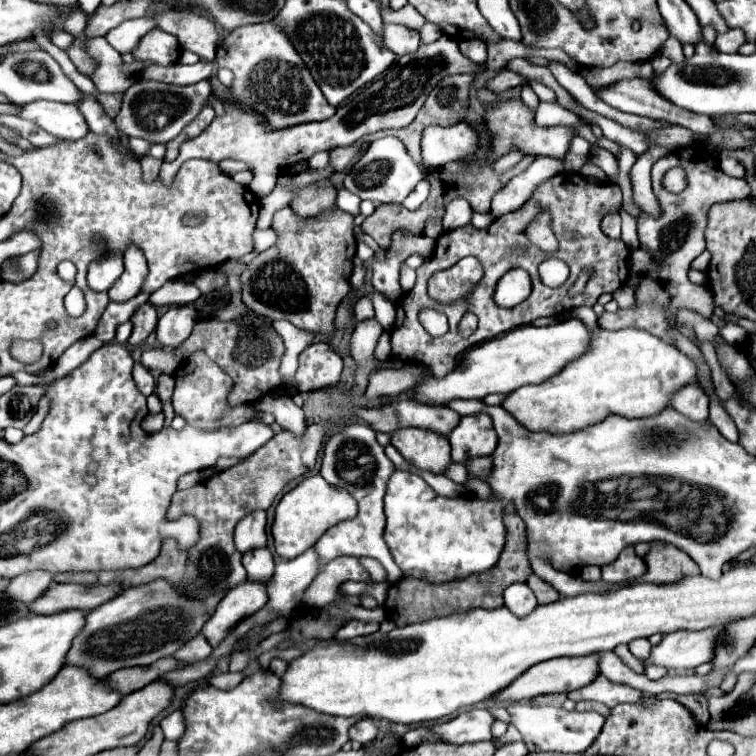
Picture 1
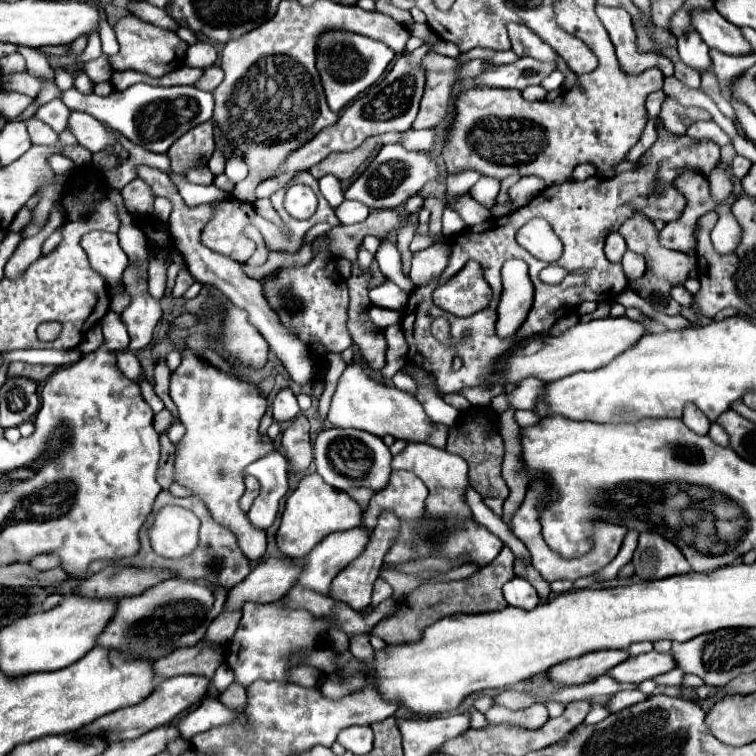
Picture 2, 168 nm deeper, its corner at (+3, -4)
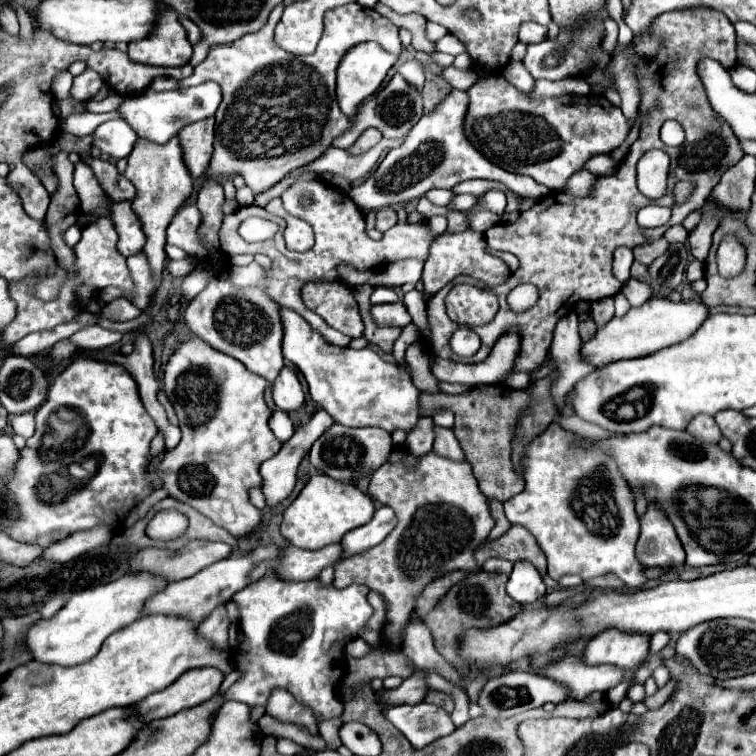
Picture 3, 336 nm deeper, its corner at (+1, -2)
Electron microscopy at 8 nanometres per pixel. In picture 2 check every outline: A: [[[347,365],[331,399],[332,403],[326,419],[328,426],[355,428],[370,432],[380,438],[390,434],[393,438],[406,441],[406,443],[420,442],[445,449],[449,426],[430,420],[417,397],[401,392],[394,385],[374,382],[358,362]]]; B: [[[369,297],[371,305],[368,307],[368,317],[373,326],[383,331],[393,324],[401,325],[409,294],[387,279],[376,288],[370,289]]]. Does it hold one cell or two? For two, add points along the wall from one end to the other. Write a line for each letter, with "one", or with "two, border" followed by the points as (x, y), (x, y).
A: one
B: two, border (371, 305), (387, 308), (403, 312)

